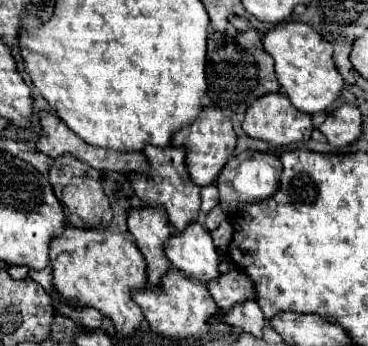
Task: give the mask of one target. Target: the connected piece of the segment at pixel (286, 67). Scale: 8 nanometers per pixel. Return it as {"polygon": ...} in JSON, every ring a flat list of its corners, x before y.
{"polygon":[[281,22,281,26,267,30,261,42,265,52,275,60,275,76,281,90,289,96,297,110,307,114,325,112,341,94,343,80,333,64,333,46,325,42,313,26,303,22]]}

